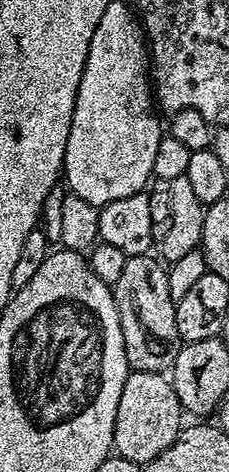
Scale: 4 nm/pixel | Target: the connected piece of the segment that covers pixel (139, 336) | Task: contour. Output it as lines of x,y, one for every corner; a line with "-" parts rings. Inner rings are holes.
156,255
130,256
123,266
123,274
119,274
119,282
111,286
119,310
127,362
134,372
164,373
172,369
183,345
176,325
178,301
171,298
168,277
166,265

